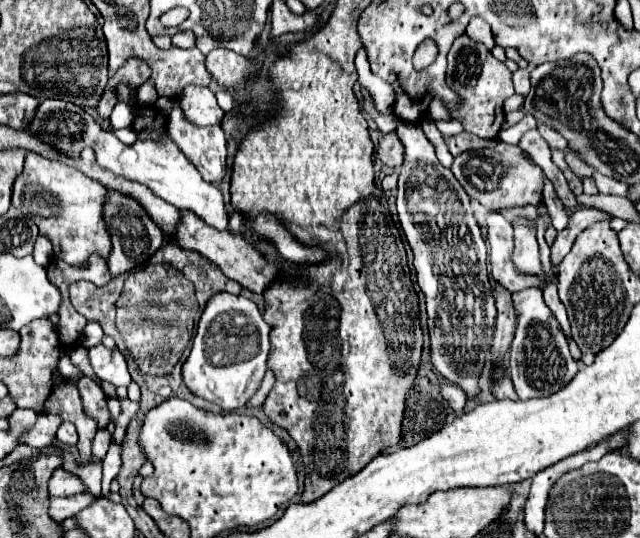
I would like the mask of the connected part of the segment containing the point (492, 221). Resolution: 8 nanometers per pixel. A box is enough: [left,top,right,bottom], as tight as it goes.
[487,212,537,292]

